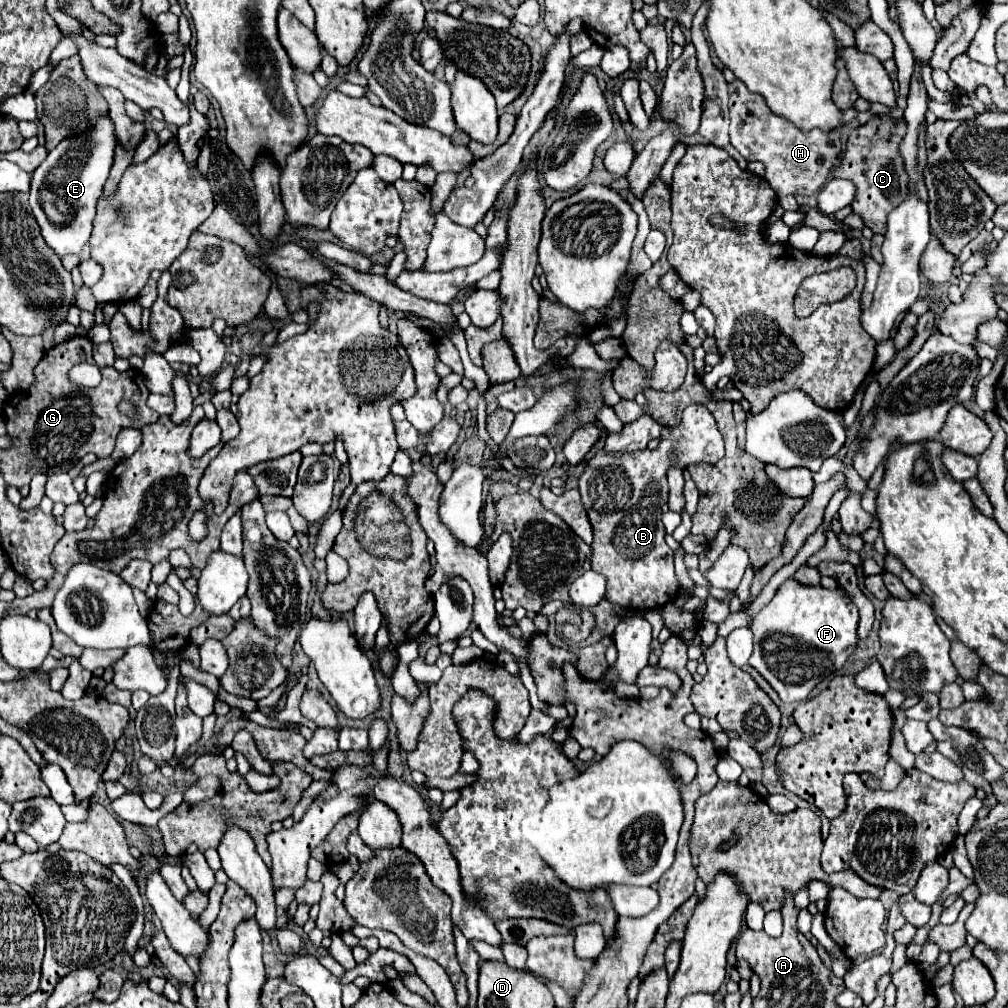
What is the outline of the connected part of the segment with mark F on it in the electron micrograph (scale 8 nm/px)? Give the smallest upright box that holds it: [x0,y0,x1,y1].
[750,579,858,703]

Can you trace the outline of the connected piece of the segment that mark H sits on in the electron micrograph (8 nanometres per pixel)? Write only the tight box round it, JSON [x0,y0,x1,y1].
[728,79,842,197]

